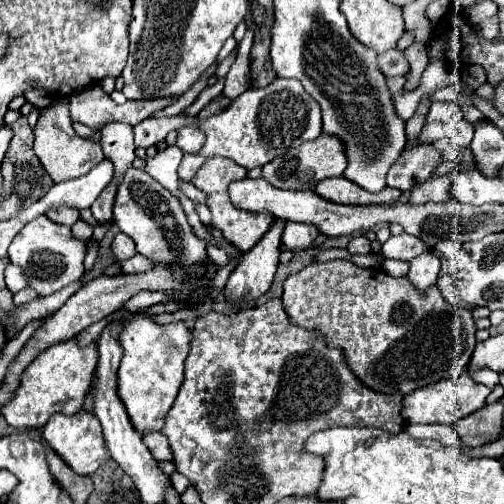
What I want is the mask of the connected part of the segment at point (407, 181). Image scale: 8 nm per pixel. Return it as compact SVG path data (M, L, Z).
M417 145L413 149L405 149L403 157L389 169L387 187L399 191L411 191L415 185L427 181L431 171L441 163L437 149L433 145Z

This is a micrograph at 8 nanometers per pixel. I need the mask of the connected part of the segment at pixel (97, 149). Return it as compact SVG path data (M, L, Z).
M63 97L63 101L59 101L53 107L41 109L37 125L33 127L33 135L35 135L35 147L33 149L35 149L41 165L45 167L49 177L53 179L53 183L61 183L61 181L67 181L67 179L81 177L105 159L99 143L89 143L87 139L79 137L75 133L75 129L71 127L69 99L67 97Z

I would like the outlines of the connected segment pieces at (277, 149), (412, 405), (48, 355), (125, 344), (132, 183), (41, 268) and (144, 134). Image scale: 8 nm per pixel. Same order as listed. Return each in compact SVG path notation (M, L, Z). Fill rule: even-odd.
M277 77L265 87L249 87L223 113L205 119L201 129L207 135L205 145L197 155L183 155L179 165L179 178L185 182L192 182L199 167L211 157L229 157L245 169L263 167L267 161L287 153L287 149L317 139L321 135L321 117L317 101L307 97L299 79Z
M463 373L457 379L443 379L443 381L431 383L427 387L415 389L413 393L405 395L401 417L407 423L447 423L447 425L453 425L459 419L471 415L475 409L481 409L485 405L485 399L489 393L491 393L491 389L475 383L467 373Z
M75 339L55 343L45 349L35 361L23 371L15 395L1 407L1 415L7 425L19 429L41 429L53 413L75 415L81 411L83 399L91 387L93 371L97 367L97 345L79 347Z
M133 317L123 323L119 335L123 357L117 369L117 395L123 401L133 427L141 435L161 431L165 415L183 383L183 363L189 355L191 339L193 331L185 321L159 325L151 317Z
M129 167L125 171L113 203L113 223L135 241L137 253L145 255L153 263L193 265L195 261L207 261L205 243L195 237L179 201L143 169Z
M45 215L29 221L11 241L9 245L9 259L11 263L19 265L25 275L29 277L31 287L39 295L55 293L67 287L73 281L79 281L83 275L83 257L85 257L85 241L77 241L71 237L71 229L65 225L51 223Z
M175 115L175 117L161 117L161 119L145 119L139 125L133 127L133 135L135 135L135 145L137 147L151 147L153 143L163 141L163 137L173 131L179 129L187 123L195 123L195 117L183 117L183 115Z

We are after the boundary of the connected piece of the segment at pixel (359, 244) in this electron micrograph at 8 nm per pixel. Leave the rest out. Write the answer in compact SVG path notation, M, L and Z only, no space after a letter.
M357 235L357 237L353 237L351 241L349 241L349 245L347 245L347 251L351 253L351 255L367 255L367 253L371 253L371 243L369 243L369 239L365 237L365 235Z

